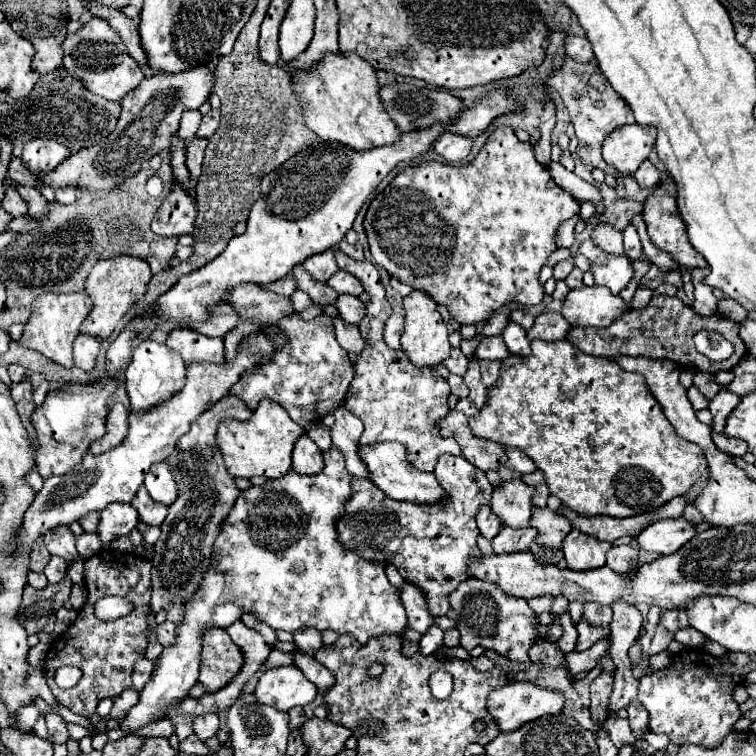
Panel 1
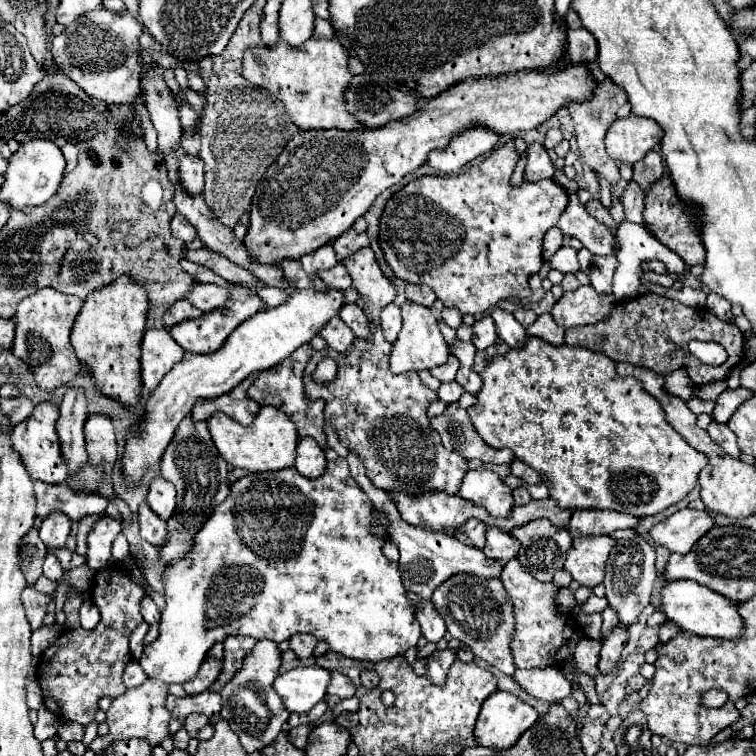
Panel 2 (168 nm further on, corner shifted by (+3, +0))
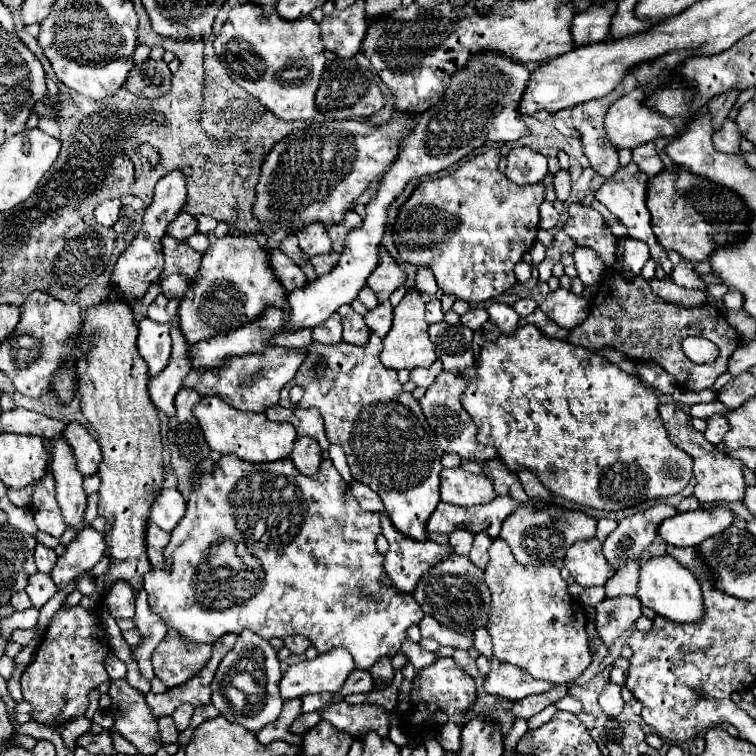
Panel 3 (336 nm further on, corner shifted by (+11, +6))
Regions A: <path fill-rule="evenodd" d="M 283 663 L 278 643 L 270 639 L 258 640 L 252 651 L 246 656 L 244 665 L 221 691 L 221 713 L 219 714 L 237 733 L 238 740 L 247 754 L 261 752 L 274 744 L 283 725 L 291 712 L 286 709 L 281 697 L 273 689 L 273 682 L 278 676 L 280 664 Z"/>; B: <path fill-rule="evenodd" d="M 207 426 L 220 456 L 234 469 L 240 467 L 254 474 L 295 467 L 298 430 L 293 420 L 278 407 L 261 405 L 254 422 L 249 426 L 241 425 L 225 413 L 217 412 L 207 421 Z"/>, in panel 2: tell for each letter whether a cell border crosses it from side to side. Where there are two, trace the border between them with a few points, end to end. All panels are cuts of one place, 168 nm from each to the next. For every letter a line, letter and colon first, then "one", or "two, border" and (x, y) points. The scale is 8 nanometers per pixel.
A: one
B: one

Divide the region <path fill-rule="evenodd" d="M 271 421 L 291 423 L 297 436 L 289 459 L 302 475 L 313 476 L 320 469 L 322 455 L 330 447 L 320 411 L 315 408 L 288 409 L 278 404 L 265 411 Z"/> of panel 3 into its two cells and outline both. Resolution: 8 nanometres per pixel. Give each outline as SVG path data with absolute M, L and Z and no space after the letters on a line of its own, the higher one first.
M276 404L269 407L265 414L271 421L291 423L297 438L310 436L316 440L317 444L320 444L323 452L329 449L330 442L328 442L324 423L318 409L288 409Z
M310 436L297 438L289 459L302 475L313 476L320 469L323 461L320 444Z

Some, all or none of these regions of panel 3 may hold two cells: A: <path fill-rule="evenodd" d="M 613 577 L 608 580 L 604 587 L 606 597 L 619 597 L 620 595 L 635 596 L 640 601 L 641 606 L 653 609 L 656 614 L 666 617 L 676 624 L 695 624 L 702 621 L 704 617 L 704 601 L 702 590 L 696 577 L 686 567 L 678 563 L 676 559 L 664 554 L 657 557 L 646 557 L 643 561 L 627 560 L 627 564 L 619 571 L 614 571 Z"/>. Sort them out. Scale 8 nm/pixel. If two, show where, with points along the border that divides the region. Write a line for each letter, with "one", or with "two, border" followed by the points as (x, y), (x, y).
A: two, border (641, 561), (638, 567), (635, 595)

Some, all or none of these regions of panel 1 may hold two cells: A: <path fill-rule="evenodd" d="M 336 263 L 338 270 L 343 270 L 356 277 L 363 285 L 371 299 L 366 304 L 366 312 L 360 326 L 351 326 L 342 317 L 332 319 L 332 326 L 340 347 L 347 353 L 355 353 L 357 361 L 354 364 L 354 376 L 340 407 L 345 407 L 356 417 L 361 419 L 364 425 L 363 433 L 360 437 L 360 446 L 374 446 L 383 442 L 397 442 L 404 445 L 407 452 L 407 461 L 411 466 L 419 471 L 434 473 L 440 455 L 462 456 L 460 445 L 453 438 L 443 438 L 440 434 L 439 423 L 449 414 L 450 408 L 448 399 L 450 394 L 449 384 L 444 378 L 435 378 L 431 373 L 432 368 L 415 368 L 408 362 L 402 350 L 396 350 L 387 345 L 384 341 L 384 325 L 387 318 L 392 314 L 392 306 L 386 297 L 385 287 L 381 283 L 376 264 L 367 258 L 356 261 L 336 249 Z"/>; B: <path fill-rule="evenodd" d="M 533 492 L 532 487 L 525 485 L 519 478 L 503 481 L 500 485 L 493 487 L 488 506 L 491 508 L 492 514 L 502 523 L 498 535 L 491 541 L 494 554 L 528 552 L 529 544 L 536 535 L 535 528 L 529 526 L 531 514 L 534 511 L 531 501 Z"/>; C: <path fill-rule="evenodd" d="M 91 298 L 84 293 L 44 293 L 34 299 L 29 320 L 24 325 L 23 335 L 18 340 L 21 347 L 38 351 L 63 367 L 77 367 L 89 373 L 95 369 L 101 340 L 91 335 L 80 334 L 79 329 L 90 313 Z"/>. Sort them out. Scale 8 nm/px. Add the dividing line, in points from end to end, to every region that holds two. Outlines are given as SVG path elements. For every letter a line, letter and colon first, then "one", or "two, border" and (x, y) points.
A: two, border (360, 326), (359, 334), (364, 341), (364, 347), (358, 356)
B: two, border (502, 526), (511, 526), (513, 528), (528, 526)
C: two, border (79, 333), (72, 343), (74, 366)

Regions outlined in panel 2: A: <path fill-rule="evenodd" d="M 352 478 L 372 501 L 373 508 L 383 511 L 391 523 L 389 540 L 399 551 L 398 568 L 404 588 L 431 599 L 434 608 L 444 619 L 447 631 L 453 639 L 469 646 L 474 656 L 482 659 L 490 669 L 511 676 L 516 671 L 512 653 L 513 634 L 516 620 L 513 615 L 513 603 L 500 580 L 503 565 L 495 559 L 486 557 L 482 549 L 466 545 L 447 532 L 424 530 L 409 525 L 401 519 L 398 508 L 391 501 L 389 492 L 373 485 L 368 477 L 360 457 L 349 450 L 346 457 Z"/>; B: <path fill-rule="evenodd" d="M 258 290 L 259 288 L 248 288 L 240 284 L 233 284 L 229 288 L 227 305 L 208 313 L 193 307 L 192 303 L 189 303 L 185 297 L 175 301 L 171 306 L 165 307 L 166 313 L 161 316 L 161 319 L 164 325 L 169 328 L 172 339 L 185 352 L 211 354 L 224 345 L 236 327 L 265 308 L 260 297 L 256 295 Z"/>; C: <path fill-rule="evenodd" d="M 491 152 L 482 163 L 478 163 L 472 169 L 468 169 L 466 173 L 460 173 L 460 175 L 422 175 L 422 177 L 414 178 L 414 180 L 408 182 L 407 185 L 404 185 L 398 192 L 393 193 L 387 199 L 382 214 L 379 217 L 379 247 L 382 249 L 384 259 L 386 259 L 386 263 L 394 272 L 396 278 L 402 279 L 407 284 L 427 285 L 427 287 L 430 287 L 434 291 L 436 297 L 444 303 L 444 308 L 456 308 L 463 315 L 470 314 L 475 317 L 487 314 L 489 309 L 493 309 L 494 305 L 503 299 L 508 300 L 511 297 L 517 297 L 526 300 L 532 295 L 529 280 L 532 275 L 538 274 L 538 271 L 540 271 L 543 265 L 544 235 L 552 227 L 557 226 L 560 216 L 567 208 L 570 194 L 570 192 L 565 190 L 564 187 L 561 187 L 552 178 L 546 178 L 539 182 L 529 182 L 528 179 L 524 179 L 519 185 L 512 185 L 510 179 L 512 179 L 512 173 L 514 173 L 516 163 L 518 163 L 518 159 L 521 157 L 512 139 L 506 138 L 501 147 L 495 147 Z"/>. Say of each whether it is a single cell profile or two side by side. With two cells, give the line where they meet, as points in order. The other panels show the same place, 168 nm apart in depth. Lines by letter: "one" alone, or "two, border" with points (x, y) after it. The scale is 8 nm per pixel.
A: two, border (498, 578), (484, 578), (467, 572), (452, 574), (432, 592), (431, 598)
B: two, border (205, 314), (199, 318), (177, 322), (169, 328)
C: one

